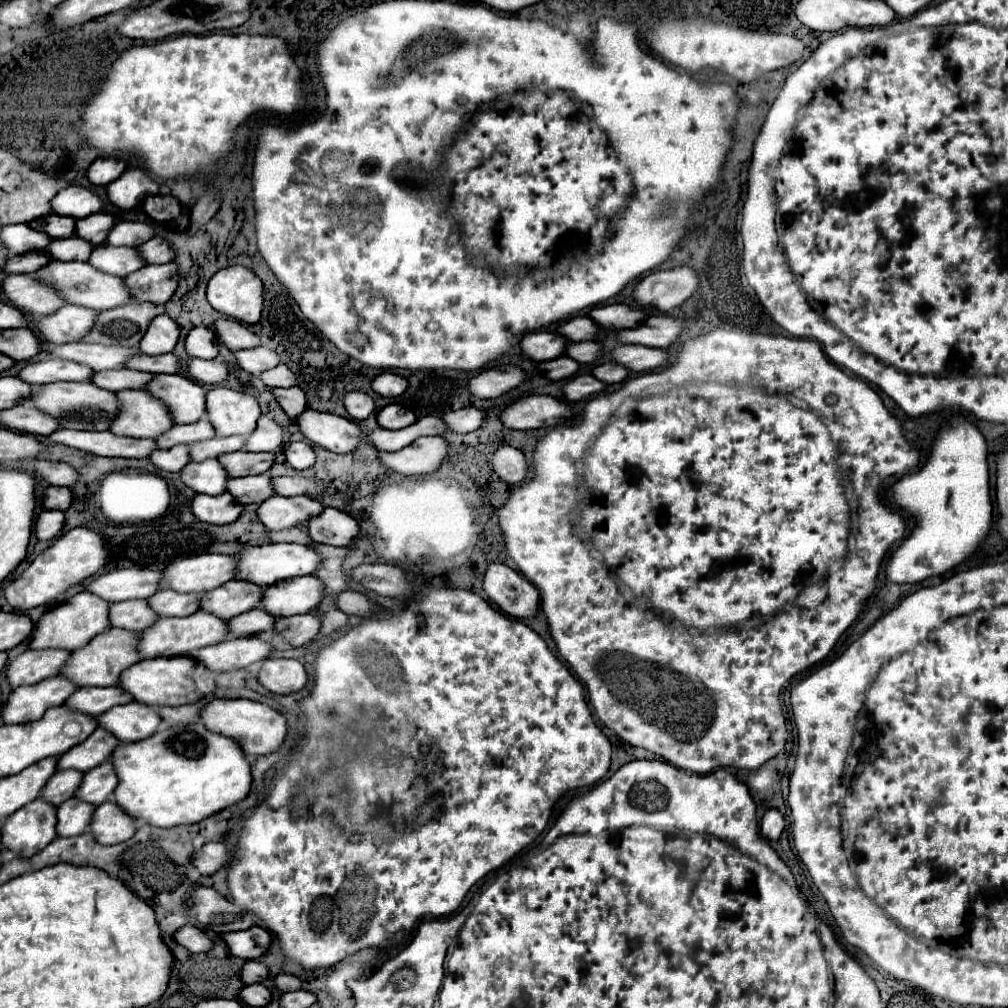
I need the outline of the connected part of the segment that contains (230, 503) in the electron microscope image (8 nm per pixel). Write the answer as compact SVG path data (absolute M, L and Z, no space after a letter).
M223 492L219 496L195 494L191 500L191 512L197 516L197 520L207 522L207 524L235 522L241 510L243 506L229 492Z

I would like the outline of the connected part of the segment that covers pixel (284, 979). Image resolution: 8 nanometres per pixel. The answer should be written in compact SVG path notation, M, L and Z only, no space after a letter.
M277 974L273 978L273 984L281 990L281 992L291 992L291 990L297 990L301 988L301 980L297 976L291 976L291 974Z

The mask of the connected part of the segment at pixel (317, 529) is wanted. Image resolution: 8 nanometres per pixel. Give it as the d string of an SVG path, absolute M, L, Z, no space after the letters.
M325 508L317 518L309 518L307 528L313 542L331 546L347 546L359 532L359 524L337 508Z

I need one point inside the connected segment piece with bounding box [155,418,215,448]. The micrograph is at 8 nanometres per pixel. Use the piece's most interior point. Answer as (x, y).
(201, 430)

